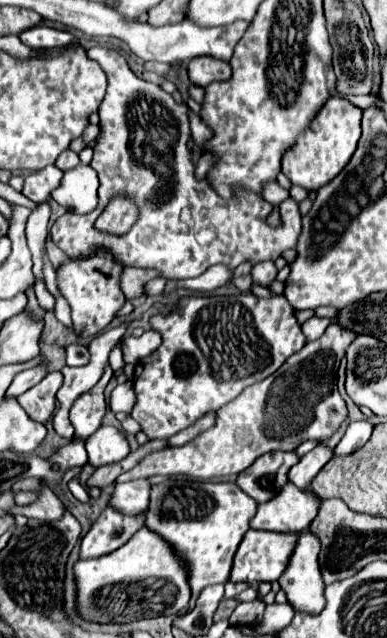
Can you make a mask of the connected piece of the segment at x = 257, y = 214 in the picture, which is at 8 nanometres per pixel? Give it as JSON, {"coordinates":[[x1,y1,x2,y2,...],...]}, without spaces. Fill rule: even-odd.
{"coordinates":[[95,46,95,48,89,48,87,54,89,58,97,60,107,74,107,92,99,106,103,132,97,138,97,144,93,148,95,150,93,160,89,164,99,174,99,182,101,182,99,206,85,216,63,214,61,218,55,220,55,224,51,226,51,238,65,254,77,256,77,254,91,252,95,246,105,246,105,248,113,248,113,252,117,252,117,258,123,260,125,266,159,270,161,278,165,280,185,280,185,278,201,276,207,268,215,264,225,264,229,270,235,270,243,262,249,262,255,266,263,260,277,260,285,250,297,248,297,240,301,234,301,214,295,200,287,198,285,202,281,202,281,218,283,218,281,228,269,228,265,224,265,218,273,210,273,206,259,196,257,200,221,200,221,196,217,196,213,188,209,188,207,180,203,182,195,180,195,174,191,168,191,154,187,150,187,140,191,134,187,106,181,102,175,102,171,94,163,92,157,84,137,78,127,66,127,60,117,50],[113,196,123,196,123,198,129,196,129,200,135,202,139,208,137,222,123,236,111,236,109,232,101,232,95,228,97,216,103,212,103,208,109,204],[181,212,191,212,193,224,185,222]]}

